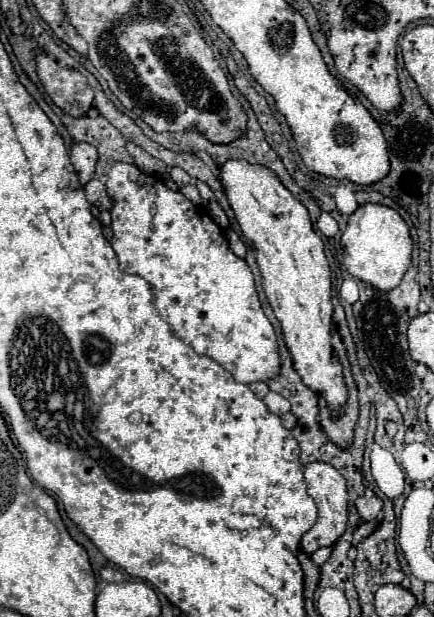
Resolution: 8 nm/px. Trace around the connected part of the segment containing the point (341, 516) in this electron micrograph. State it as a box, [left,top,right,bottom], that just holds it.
[301,462,349,554]

